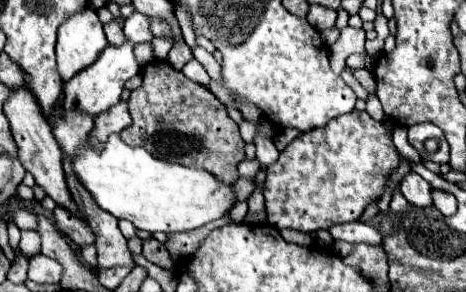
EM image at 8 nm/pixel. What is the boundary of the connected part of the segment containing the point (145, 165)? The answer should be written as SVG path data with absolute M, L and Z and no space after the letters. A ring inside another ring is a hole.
M80 109L50 113L48 123L64 157L70 161L76 179L92 195L98 207L116 219L132 221L136 229L148 233L190 231L220 219L234 205L230 185L218 183L208 171L160 161L144 147L126 145L116 133L110 135L98 151L90 141L94 117Z

